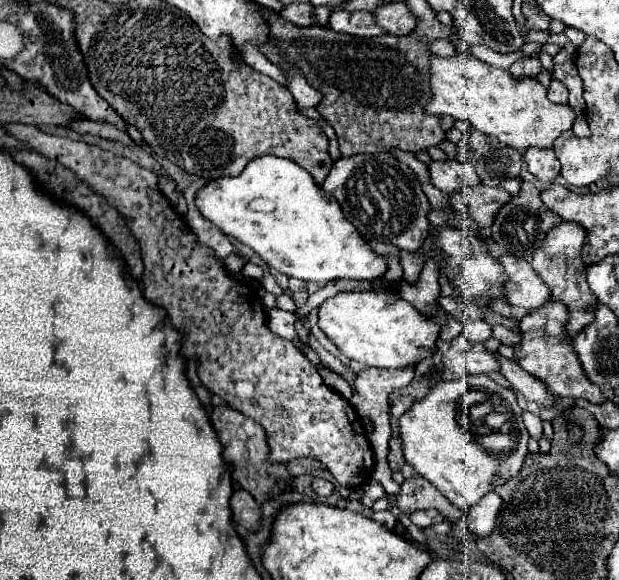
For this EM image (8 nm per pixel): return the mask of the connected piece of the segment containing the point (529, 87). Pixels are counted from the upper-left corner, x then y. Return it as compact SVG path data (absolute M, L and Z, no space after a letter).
M469 54L453 58L433 56L429 84L433 92L431 102L425 108L429 114L449 114L455 120L467 120L475 130L489 134L519 152L525 152L529 146L551 148L563 132L573 128L575 122L571 106L553 104L535 78L513 80L507 70L493 68Z

